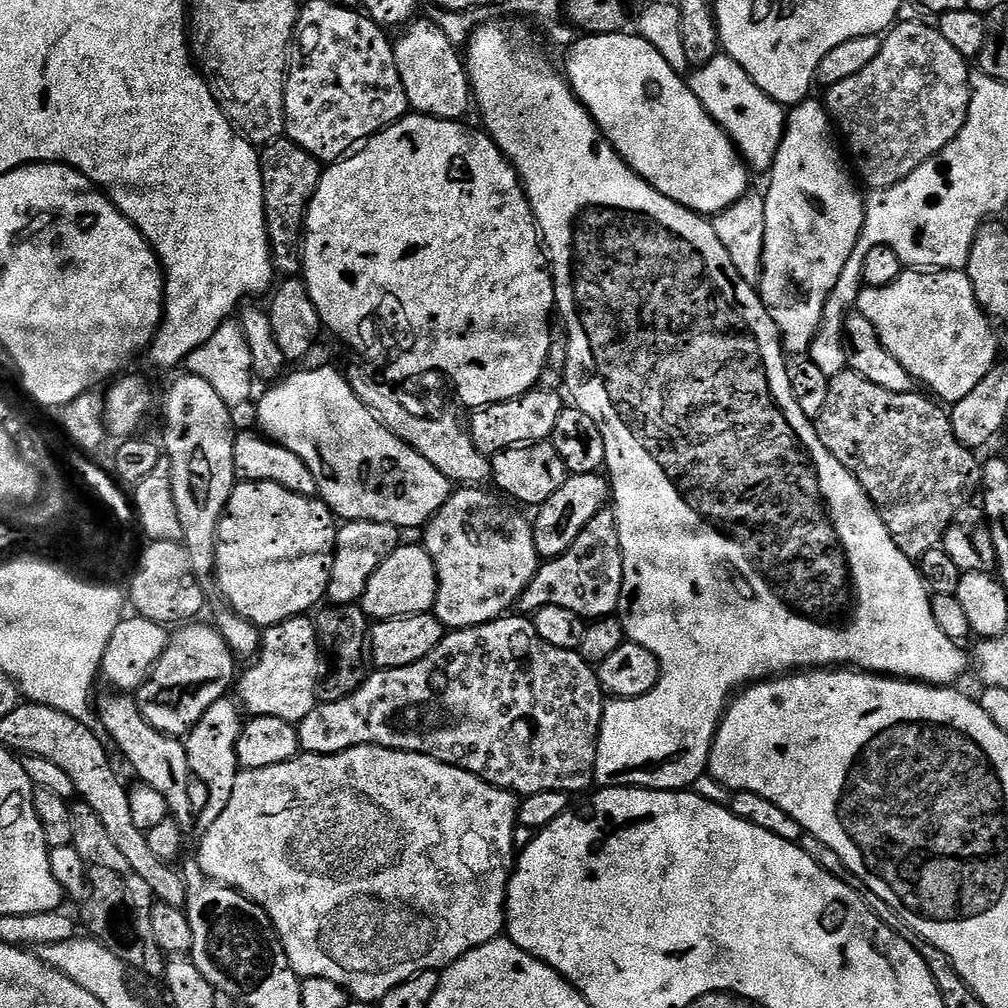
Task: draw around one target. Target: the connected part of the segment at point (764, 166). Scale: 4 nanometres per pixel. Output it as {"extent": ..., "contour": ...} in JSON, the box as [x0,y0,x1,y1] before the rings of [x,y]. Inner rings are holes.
{"extent":[690,54,786,173],"contour":[[[726,54],[715,56],[708,64],[701,64],[690,76],[690,87],[693,94],[702,102],[702,106],[712,115],[712,121],[731,138],[736,146],[736,151],[744,158],[753,173],[771,173],[772,164],[780,149],[784,137],[786,123],[785,105],[774,102],[762,89],[757,86]]]}

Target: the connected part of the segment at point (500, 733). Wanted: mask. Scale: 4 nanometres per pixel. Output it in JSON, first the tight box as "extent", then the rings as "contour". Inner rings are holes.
{"extent":[298,614,606,798],"contour":[[[505,614],[498,620],[491,620],[488,624],[449,631],[439,646],[430,654],[426,654],[426,658],[422,658],[410,666],[381,668],[373,673],[373,676],[371,673],[365,679],[364,685],[354,694],[350,694],[338,702],[317,703],[316,708],[310,710],[310,714],[306,714],[306,718],[300,721],[298,725],[300,746],[305,753],[313,752],[319,756],[333,756],[342,750],[350,750],[367,744],[377,744],[399,752],[417,752],[423,756],[434,758],[440,764],[449,764],[455,768],[466,770],[470,774],[482,778],[487,784],[493,784],[496,788],[507,788],[509,792],[520,798],[530,794],[542,794],[546,790],[558,790],[569,794],[584,791],[587,793],[593,787],[596,779],[596,743],[600,737],[600,723],[604,713],[606,693],[600,686],[596,668],[586,663],[579,651],[571,652],[562,650],[558,646],[550,646],[550,642],[546,642],[540,637],[535,623],[527,615]]]}

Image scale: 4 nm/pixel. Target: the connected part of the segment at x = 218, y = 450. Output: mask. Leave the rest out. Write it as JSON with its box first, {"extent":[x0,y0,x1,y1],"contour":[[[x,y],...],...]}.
{"extent":[164,374,262,662],"contour":[[[183,374],[168,390],[168,398],[164,402],[164,440],[166,458],[172,463],[172,497],[174,506],[178,506],[178,522],[182,526],[184,549],[190,554],[190,566],[194,570],[196,580],[202,586],[207,611],[212,611],[211,623],[226,638],[226,646],[244,662],[251,662],[260,655],[262,632],[255,624],[242,618],[228,605],[216,582],[216,536],[220,533],[220,519],[224,516],[226,506],[230,502],[232,492],[238,483],[238,473],[234,462],[234,442],[238,428],[232,425],[233,409],[228,408],[214,386],[206,380],[191,374]]]}

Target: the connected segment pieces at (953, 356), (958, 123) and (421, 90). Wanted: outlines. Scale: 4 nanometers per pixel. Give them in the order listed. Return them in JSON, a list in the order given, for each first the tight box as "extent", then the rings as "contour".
[{"extent":[858,270,1001,405],"contour":[[[905,270],[890,286],[861,287],[858,310],[878,330],[882,346],[945,405],[966,398],[1001,359],[993,321],[981,308],[967,271]]]},{"extent":[827,22,972,190],"contour":[[[900,22],[884,36],[882,50],[878,50],[870,66],[827,89],[828,115],[846,148],[848,143],[851,163],[854,168],[856,163],[855,171],[863,183],[865,180],[869,184],[869,189],[883,190],[902,182],[914,174],[922,162],[941,152],[955,138],[958,130],[962,130],[972,97],[972,72],[968,64],[966,57],[958,54],[958,50],[954,50],[954,46],[942,38],[939,27]]]},{"extent":[394,18,474,121],"contour":[[[428,18],[420,19],[413,19],[403,29],[404,36],[395,37],[394,40],[398,78],[402,78],[408,107],[413,113],[421,116],[463,121],[468,112],[468,104],[470,108],[474,100],[465,61],[458,48],[450,42],[438,25]]]}]

